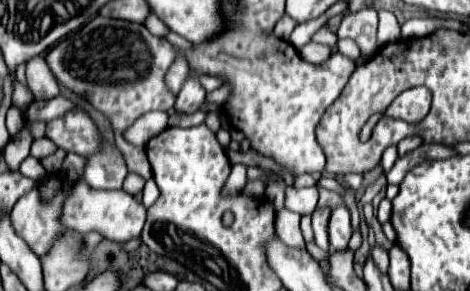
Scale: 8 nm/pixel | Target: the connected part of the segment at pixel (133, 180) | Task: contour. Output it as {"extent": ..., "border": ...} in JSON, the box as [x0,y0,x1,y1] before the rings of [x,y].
{"extent":[123,173,146,195],"border":[[[129,173],[127,179],[125,179],[125,185],[123,189],[133,189],[133,195],[141,193],[143,191],[143,185],[145,185],[146,180],[141,179],[137,173]]]}

